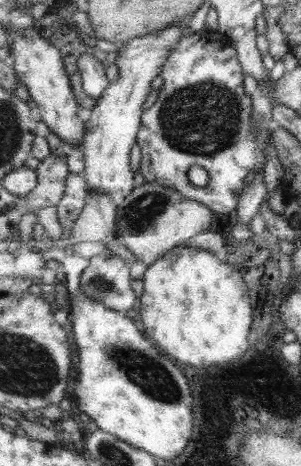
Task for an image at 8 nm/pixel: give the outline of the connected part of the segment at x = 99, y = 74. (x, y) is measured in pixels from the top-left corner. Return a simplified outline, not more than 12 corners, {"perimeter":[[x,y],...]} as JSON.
{"perimeter":[[78,56],[82,92],[97,102],[111,84],[96,56]]}

